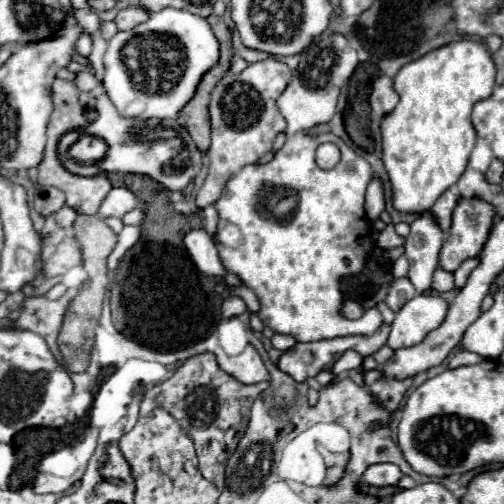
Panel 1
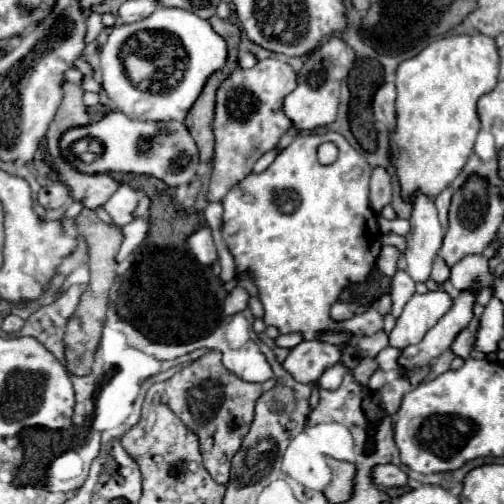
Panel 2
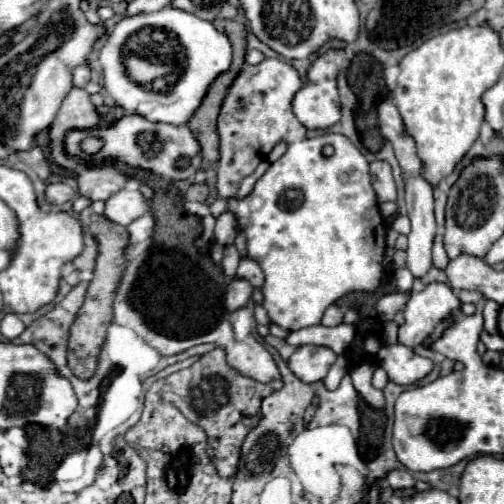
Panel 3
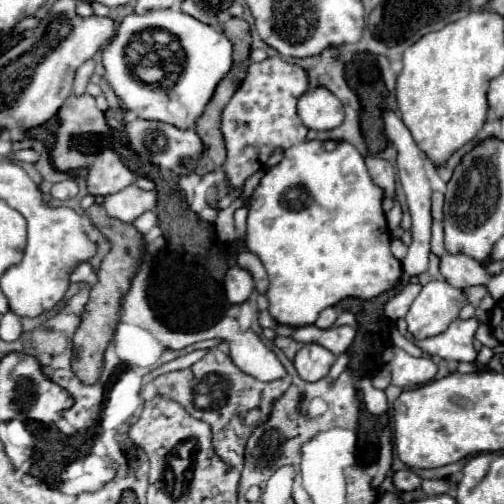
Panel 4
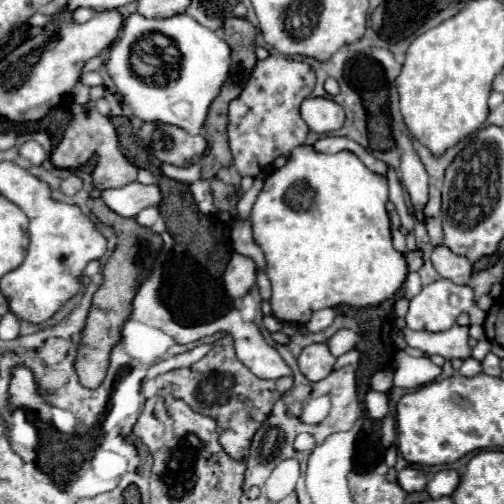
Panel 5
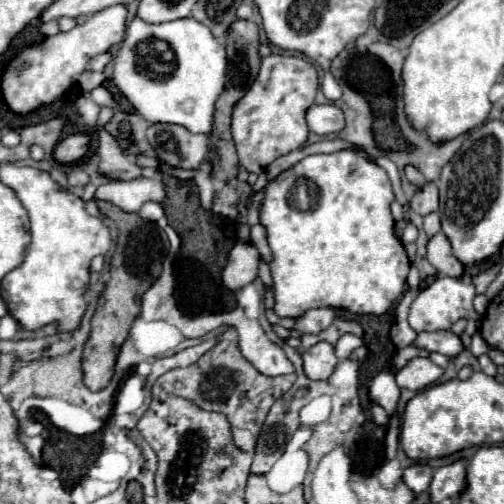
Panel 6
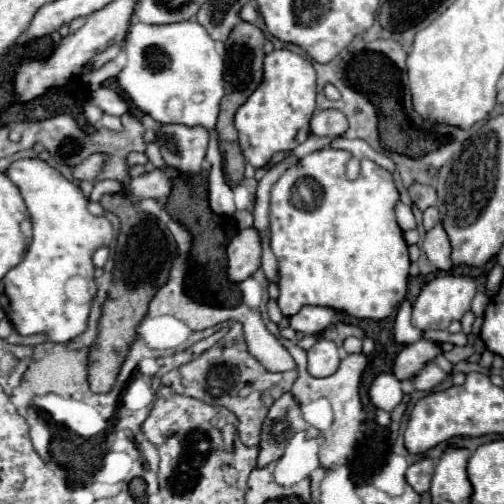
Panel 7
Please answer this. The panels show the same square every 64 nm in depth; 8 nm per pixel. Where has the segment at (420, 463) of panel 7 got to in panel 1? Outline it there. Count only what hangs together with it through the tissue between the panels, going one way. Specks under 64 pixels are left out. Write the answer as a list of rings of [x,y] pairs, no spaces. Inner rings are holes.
[[[374,464],[364,472],[362,480],[370,486],[396,486],[402,476],[396,464]]]

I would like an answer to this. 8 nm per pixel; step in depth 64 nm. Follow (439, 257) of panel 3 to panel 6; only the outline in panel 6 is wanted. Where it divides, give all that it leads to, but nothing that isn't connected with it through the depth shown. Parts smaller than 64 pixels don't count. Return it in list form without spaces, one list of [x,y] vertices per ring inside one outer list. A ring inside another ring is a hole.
[[[432,212],[432,214],[424,216],[424,232],[426,232],[428,236],[432,236],[432,234],[438,232],[438,230],[440,230],[440,218],[438,218],[438,214]]]

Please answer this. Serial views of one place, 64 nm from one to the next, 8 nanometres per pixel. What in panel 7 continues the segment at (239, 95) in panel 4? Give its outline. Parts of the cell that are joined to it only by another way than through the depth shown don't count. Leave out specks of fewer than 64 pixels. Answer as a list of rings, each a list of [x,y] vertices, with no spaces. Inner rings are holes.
[[[272,50],[264,58],[264,80],[236,112],[236,130],[246,160],[260,168],[278,150],[292,152],[308,138],[308,122],[316,110],[316,74],[312,62],[292,50]]]

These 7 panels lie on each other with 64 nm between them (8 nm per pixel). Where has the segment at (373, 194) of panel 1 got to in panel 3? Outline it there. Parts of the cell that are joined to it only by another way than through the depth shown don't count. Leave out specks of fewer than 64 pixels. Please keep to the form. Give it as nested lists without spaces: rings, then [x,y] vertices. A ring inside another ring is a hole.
[[[372,162],[372,186],[380,204],[386,200],[396,202],[396,184],[388,162]]]

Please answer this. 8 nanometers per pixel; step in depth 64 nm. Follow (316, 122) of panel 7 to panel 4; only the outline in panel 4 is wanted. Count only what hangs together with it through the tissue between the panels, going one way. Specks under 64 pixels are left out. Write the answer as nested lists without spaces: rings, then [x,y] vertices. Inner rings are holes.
[[[316,88],[298,100],[298,114],[306,128],[332,130],[338,126],[338,98],[326,88]]]

